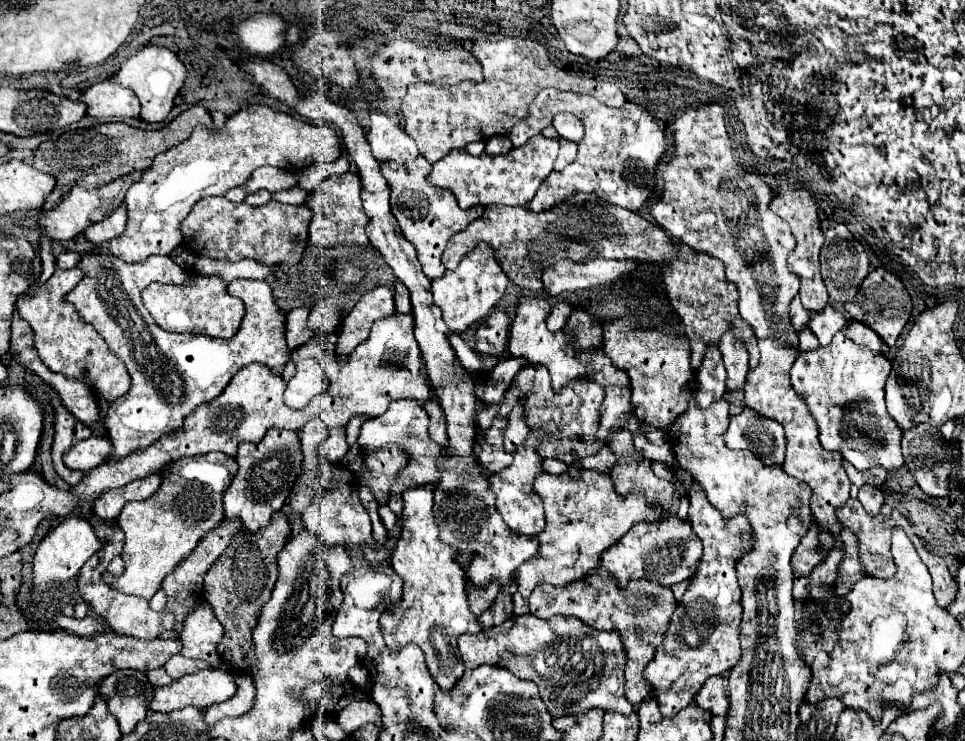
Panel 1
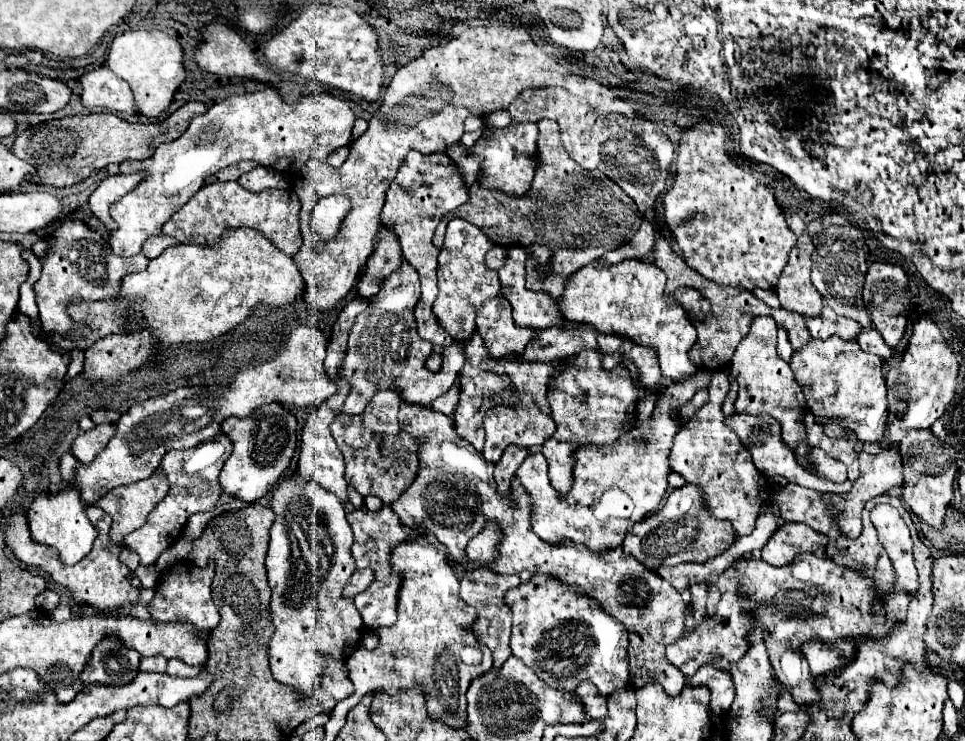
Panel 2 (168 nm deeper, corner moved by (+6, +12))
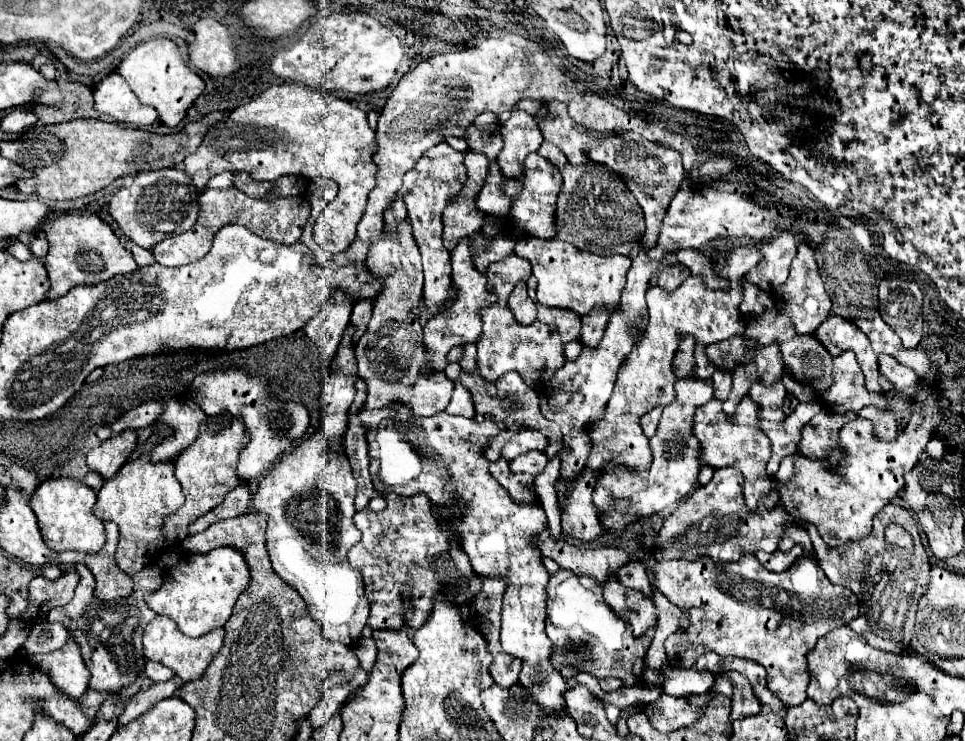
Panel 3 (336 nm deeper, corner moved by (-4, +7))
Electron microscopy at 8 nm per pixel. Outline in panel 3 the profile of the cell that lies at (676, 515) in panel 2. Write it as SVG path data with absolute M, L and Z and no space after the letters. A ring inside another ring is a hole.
M920 390L908 426L892 442L876 438L872 423L867 419L848 422L838 442L838 448L842 448L838 466L830 470L818 468L818 460L796 454L792 478L784 484L774 478L776 486L770 490L770 496L758 504L758 512L750 512L742 500L742 474L738 468L718 468L706 486L698 488L666 518L658 532L654 552L658 560L696 560L700 556L710 556L714 562L734 562L740 558L742 550L748 554L758 550L774 552L788 526L804 528L806 522L818 528L818 534L830 548L860 540L870 534L874 514L900 492L904 474L918 464L918 456L924 452L940 420L938 392Z

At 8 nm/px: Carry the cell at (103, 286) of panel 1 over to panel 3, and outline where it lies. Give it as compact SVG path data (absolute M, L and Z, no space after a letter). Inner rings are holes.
M54 214L44 224L42 230L48 238L50 250L46 256L50 290L48 300L56 300L78 284L98 284L122 272L132 272L136 266L132 254L120 244L112 228L94 214Z

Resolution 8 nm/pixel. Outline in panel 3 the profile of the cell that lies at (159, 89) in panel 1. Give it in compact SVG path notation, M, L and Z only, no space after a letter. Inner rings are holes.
M154 38L154 40L138 44L120 62L118 74L130 84L132 92L138 96L138 100L142 104L158 108L160 120L170 128L180 124L180 120L186 116L188 108L194 104L194 100L206 88L204 80L192 68L186 66L186 62L180 58L178 46L168 38Z

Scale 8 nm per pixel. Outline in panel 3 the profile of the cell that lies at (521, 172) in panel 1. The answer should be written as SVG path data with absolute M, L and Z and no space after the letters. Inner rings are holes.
M514 110L512 116L506 120L506 128L502 130L502 134L504 134L504 148L500 152L498 166L502 168L502 174L506 178L520 176L520 166L524 158L530 152L536 152L544 142L540 128L530 114Z

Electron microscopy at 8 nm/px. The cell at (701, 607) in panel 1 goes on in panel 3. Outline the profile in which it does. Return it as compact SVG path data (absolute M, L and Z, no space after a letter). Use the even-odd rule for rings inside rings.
M746 396L746 400L738 404L736 412L732 416L726 416L722 412L722 402L712 398L708 404L700 406L694 414L694 436L700 440L702 446L700 456L702 466L714 466L714 468L728 464L738 466L746 480L744 498L750 510L756 510L756 504L762 498L762 494L770 492L772 488L772 478L766 474L766 464L770 460L770 440L760 428L758 410L760 406L750 396Z

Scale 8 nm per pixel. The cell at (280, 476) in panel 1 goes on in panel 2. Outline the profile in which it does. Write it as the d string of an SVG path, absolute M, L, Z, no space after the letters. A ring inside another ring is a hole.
M264 405L246 419L226 419L222 423L224 435L234 443L230 459L220 471L220 487L224 493L238 497L240 501L254 503L262 499L284 475L296 449L296 419L282 405Z

